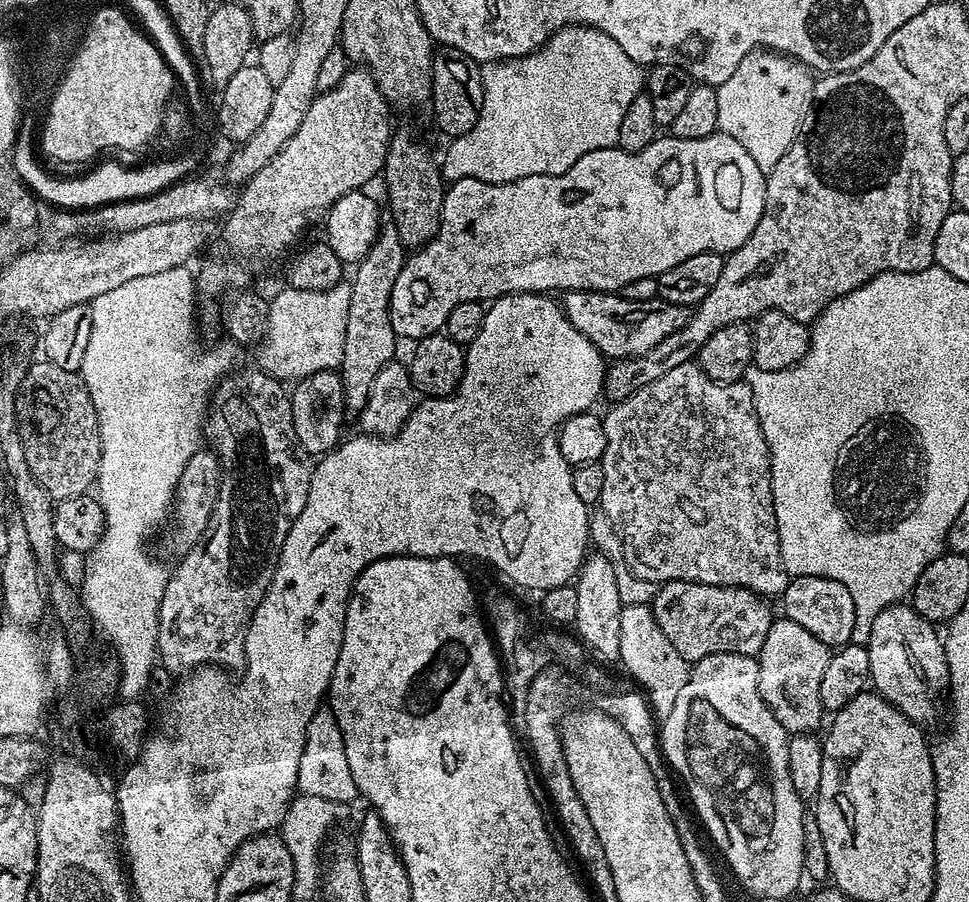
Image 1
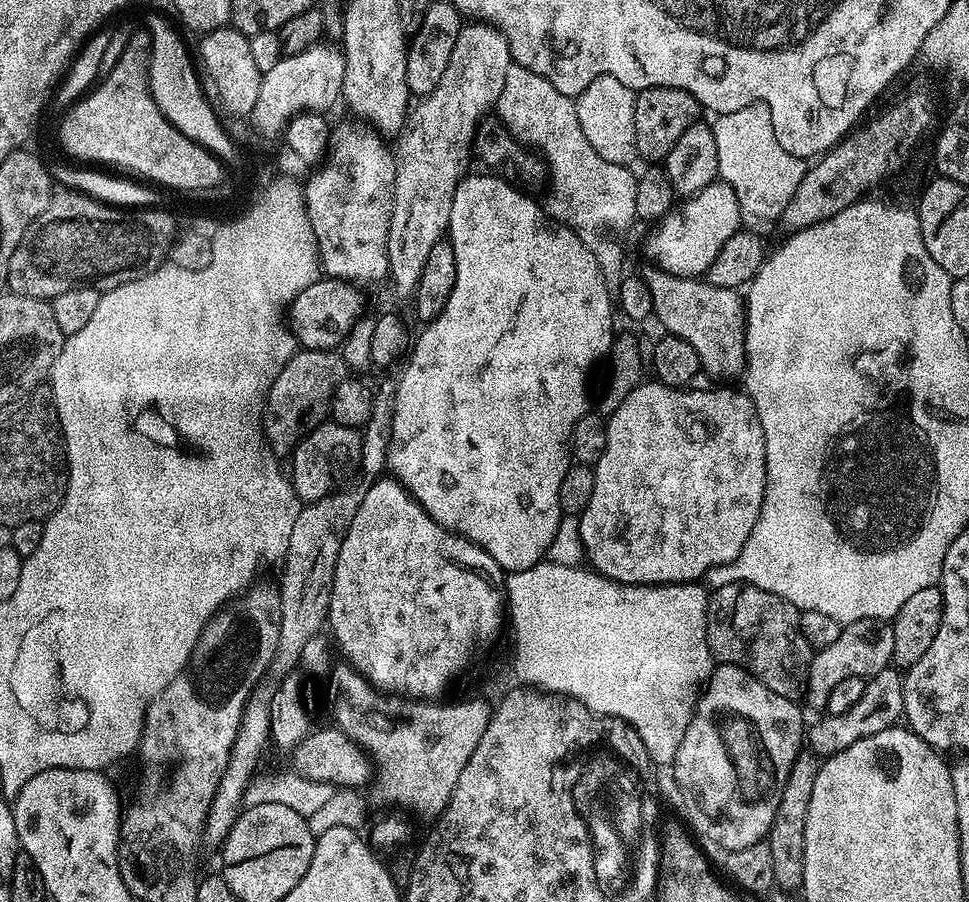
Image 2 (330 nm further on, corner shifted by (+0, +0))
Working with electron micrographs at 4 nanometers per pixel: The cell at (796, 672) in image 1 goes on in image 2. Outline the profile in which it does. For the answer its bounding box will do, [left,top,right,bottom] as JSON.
[806,620,894,710]

